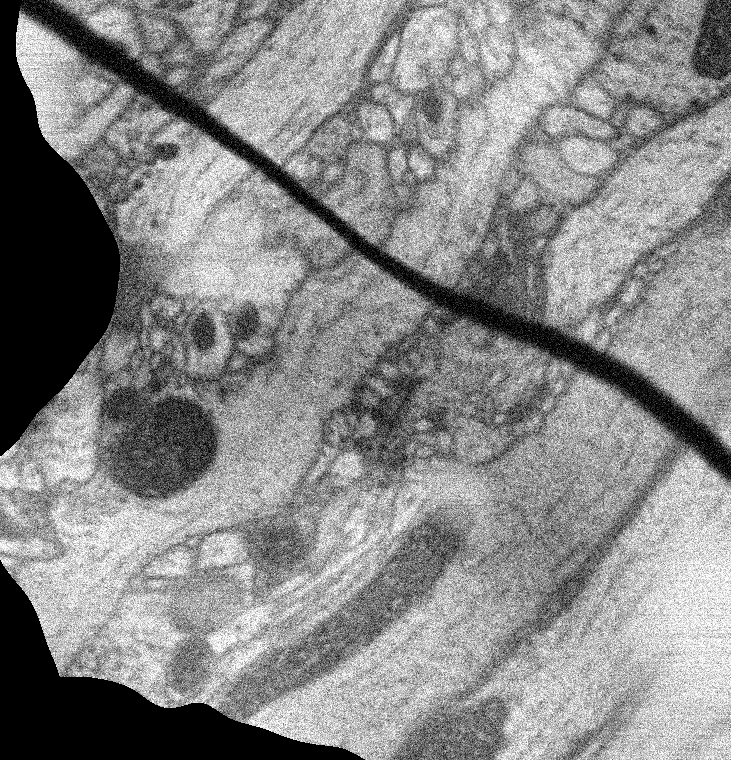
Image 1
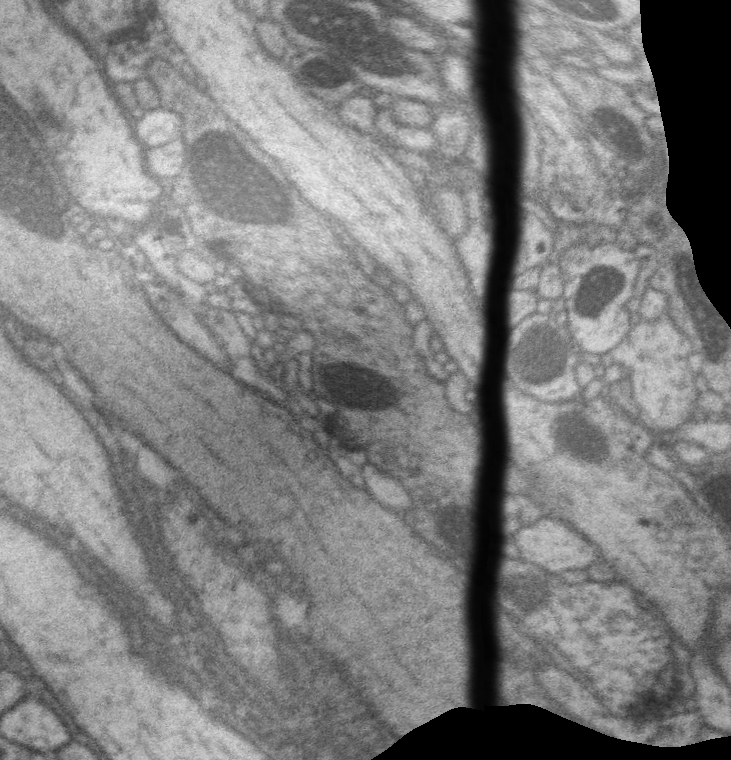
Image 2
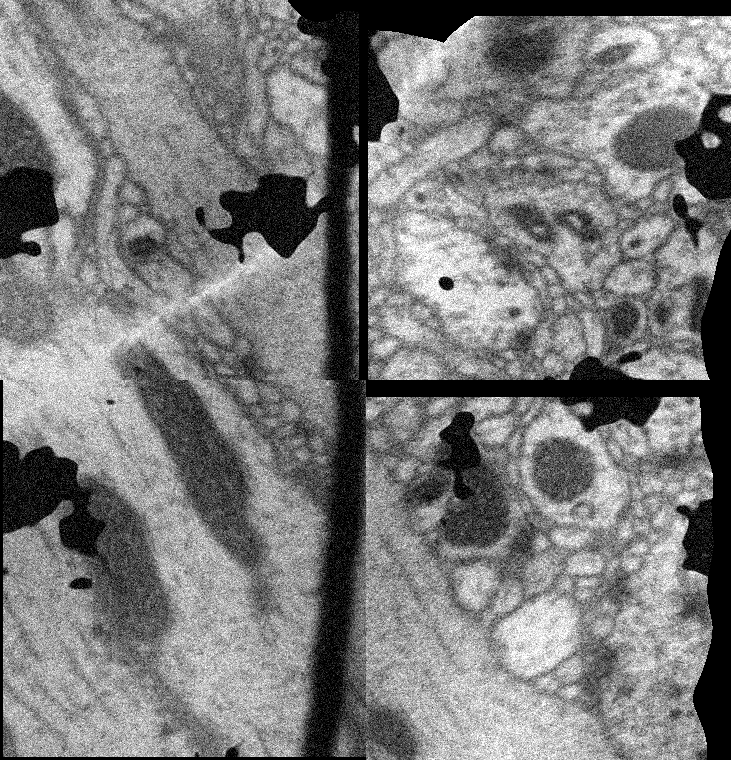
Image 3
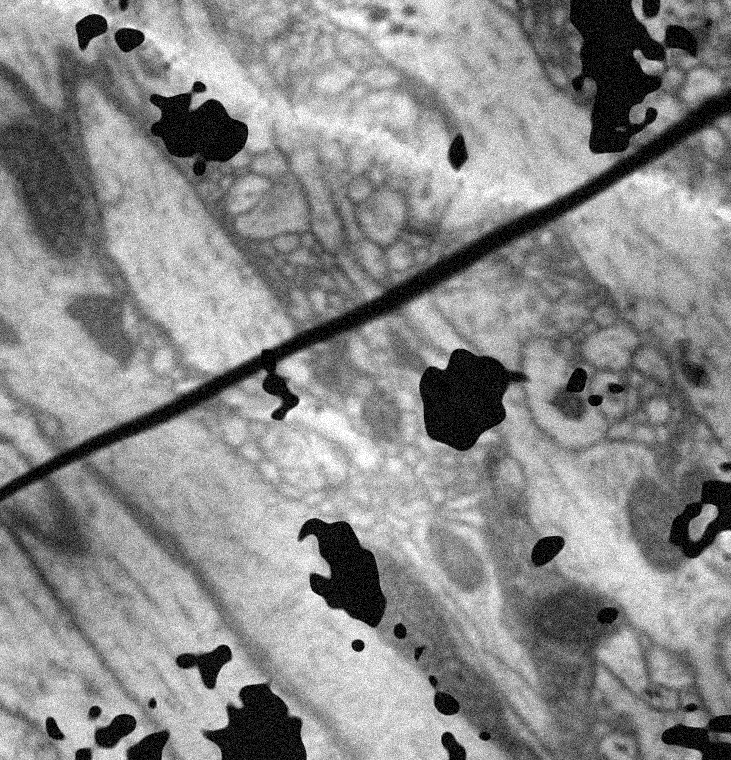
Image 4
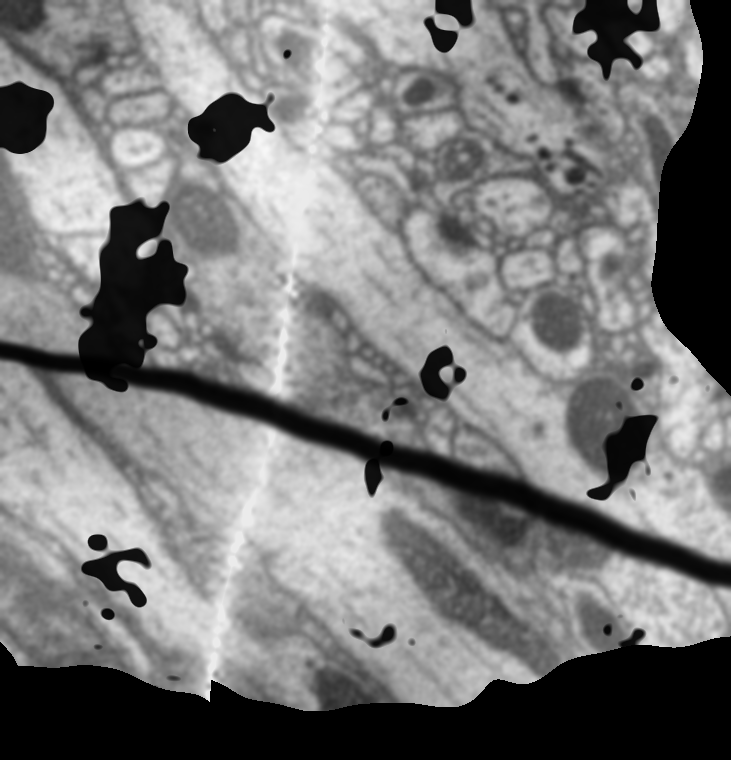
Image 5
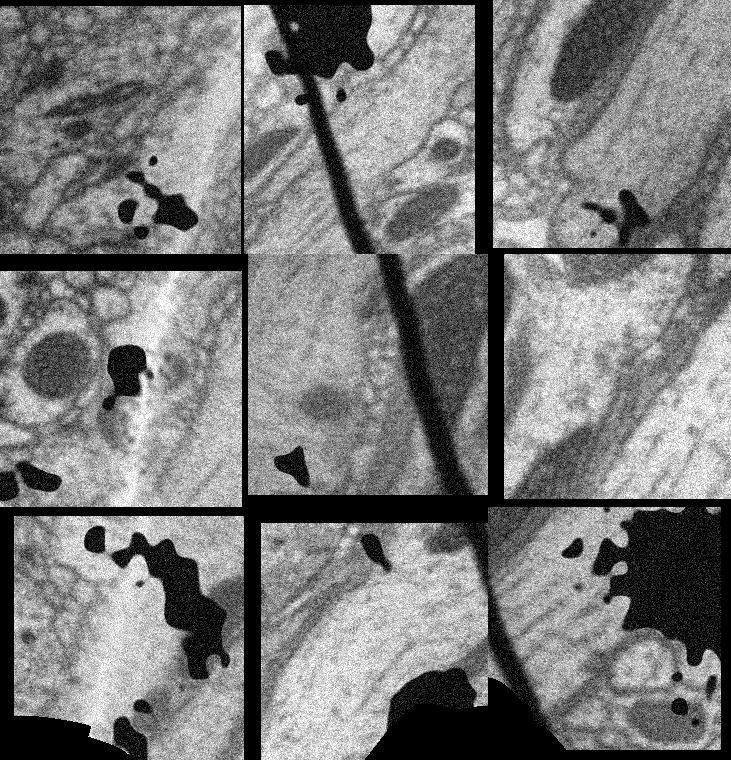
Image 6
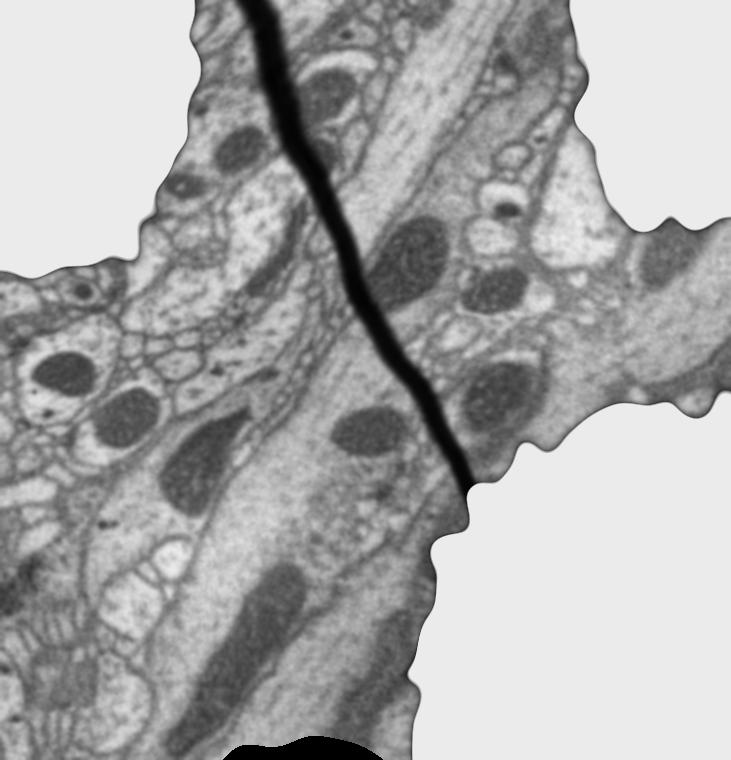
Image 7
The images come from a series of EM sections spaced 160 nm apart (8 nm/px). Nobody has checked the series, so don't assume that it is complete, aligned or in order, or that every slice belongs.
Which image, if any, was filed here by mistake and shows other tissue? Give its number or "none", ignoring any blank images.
none

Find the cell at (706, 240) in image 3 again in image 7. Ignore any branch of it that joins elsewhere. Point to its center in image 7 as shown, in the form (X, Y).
(11, 298)

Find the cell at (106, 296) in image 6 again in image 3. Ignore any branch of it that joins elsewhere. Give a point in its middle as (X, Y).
(491, 403)

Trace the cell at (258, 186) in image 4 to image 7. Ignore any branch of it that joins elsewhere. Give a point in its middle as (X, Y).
(509, 201)

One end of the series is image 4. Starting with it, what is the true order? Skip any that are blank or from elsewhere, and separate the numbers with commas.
4, 1, 5, 2, 7, 6, 3

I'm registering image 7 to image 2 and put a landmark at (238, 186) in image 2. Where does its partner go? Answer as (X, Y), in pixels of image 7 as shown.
(404, 271)

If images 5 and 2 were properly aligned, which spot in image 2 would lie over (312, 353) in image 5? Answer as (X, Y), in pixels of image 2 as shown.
(378, 346)

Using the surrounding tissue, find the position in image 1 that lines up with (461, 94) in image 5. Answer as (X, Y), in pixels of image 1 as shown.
(280, 138)

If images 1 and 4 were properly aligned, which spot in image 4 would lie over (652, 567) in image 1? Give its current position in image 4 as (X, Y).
(171, 629)

